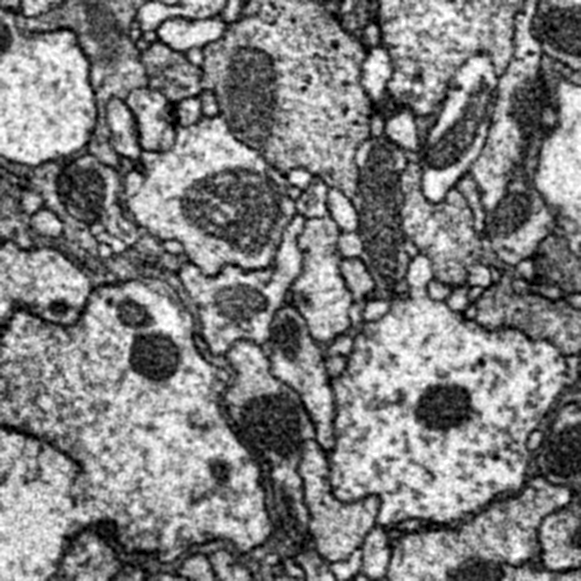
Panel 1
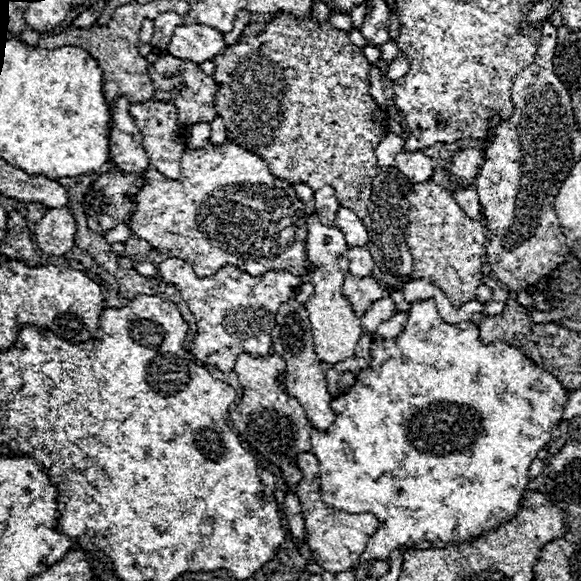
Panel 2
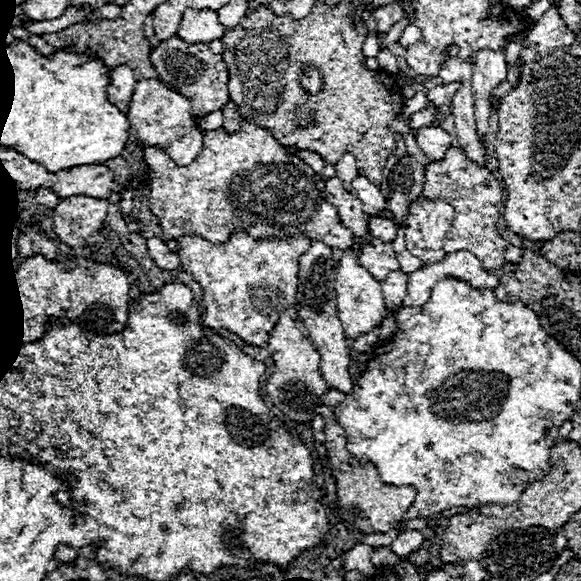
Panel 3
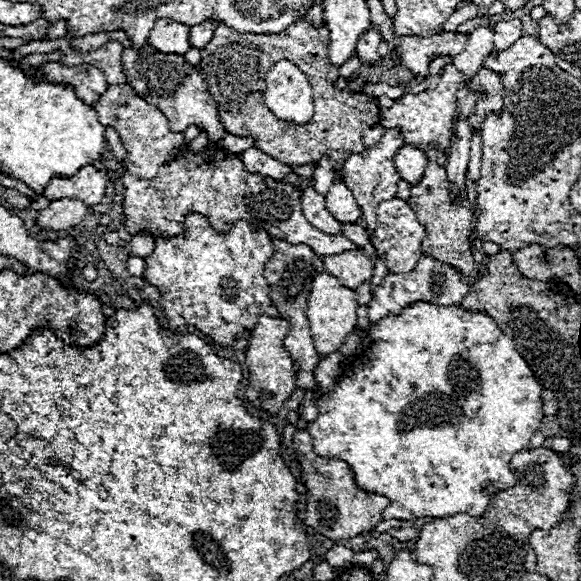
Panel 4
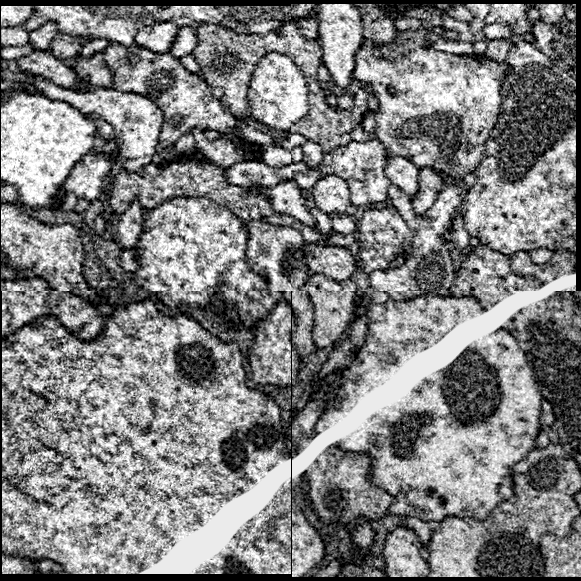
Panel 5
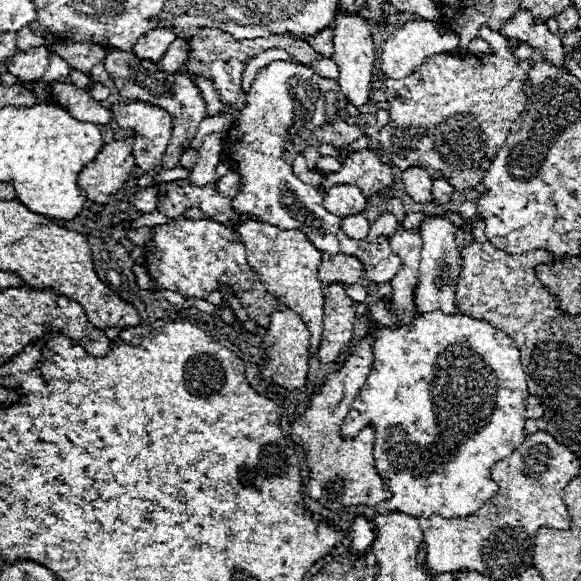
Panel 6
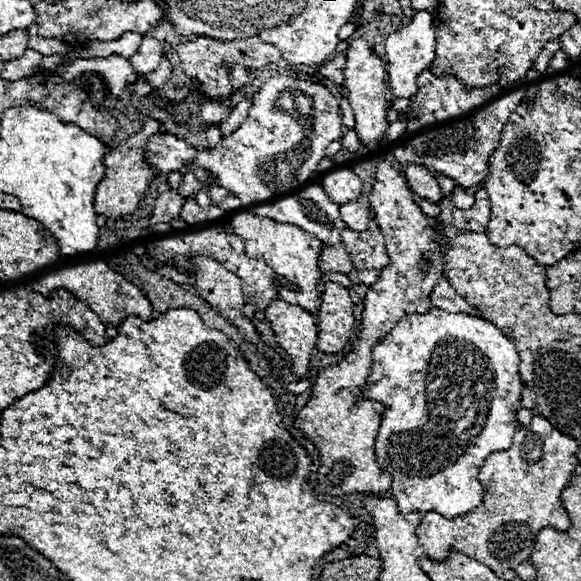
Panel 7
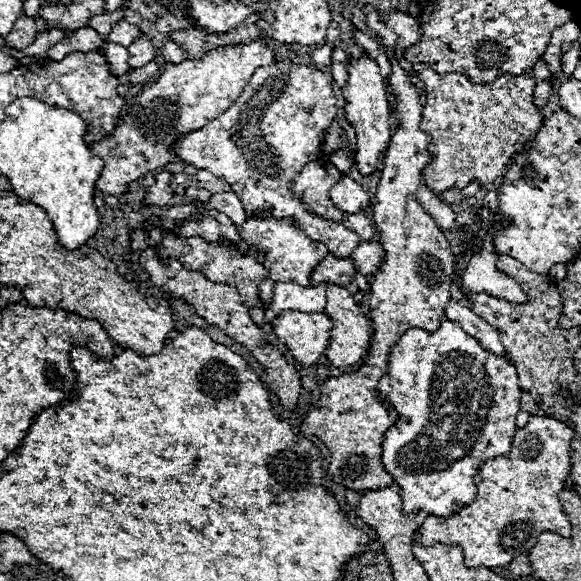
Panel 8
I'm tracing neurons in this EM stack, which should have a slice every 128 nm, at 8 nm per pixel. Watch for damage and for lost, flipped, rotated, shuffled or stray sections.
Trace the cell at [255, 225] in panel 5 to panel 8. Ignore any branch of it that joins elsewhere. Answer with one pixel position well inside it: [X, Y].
[288, 255]

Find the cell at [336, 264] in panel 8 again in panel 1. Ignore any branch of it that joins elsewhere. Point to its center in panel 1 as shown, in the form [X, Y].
[354, 271]

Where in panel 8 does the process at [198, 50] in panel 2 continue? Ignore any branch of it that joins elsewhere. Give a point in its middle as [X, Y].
[142, 52]

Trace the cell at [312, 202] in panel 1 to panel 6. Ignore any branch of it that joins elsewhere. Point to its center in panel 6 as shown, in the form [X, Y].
[328, 164]

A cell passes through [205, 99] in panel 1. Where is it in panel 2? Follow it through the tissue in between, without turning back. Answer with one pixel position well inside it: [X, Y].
[219, 131]

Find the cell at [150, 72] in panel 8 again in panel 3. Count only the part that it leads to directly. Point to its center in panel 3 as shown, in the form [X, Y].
[230, 15]

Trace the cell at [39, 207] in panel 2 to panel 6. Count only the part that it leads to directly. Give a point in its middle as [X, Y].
[5, 192]

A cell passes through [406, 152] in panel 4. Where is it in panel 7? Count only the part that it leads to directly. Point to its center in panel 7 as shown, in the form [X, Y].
[421, 180]

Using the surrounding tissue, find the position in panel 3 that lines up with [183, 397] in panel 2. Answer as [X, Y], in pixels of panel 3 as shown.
[210, 376]

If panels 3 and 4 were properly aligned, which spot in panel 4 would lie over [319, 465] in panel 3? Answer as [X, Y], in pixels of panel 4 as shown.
[289, 474]

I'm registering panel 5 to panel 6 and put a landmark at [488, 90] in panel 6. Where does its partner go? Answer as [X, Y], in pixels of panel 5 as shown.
[477, 86]

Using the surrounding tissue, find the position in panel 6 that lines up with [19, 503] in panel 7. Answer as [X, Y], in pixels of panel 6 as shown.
[23, 514]

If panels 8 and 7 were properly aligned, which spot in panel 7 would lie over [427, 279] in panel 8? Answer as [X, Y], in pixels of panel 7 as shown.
[424, 271]

